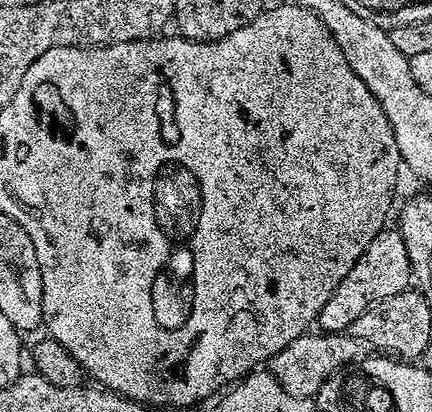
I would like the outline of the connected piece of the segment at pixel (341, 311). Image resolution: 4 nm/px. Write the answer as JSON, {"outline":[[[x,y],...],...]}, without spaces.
{"outline":[[[383,230],[380,234],[376,234],[376,238],[364,250],[364,254],[360,254],[356,266],[352,266],[352,270],[348,270],[348,274],[340,282],[340,286],[336,286],[332,298],[328,298],[324,310],[320,310],[316,321],[317,327],[322,327],[319,329],[326,334],[330,332],[345,333],[352,326],[352,322],[356,322],[356,318],[360,318],[360,314],[364,314],[364,310],[368,310],[373,304],[384,298],[392,298],[396,294],[407,291],[411,284],[410,259],[401,232]]]}

